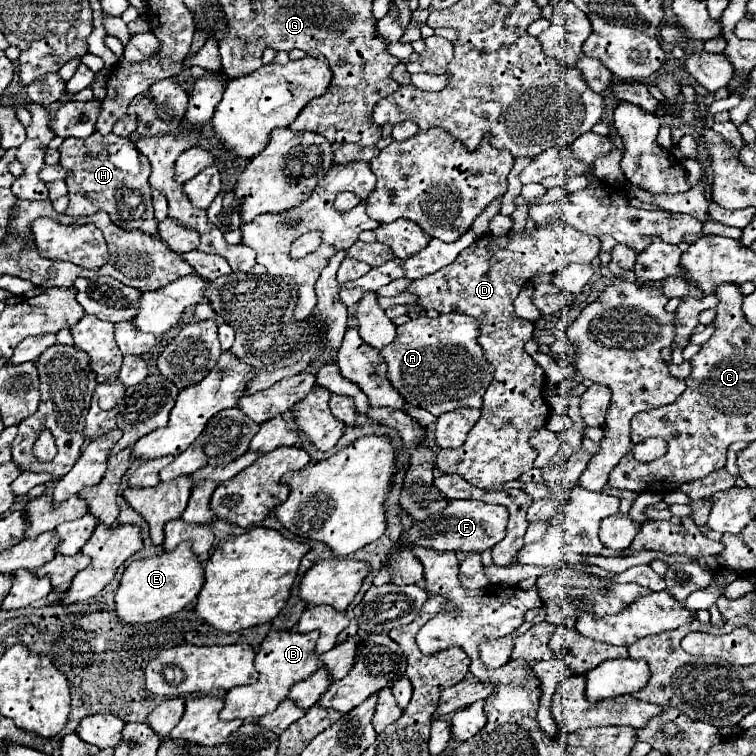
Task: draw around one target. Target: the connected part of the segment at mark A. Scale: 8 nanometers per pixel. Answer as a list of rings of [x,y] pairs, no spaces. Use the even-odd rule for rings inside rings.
[[[450,312],[450,314],[438,314],[436,318],[418,316],[402,326],[396,328],[396,338],[392,344],[388,344],[380,354],[384,356],[388,364],[388,380],[392,386],[400,392],[400,396],[418,408],[424,408],[432,412],[434,416],[440,416],[444,412],[456,410],[456,408],[480,408],[482,396],[492,382],[492,366],[484,358],[484,350],[478,344],[480,328],[478,322],[470,316]]]

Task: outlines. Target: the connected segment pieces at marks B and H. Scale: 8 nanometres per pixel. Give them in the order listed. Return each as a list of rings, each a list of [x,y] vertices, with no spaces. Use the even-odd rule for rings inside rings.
[[[270,632],[266,640],[260,644],[256,654],[256,668],[260,672],[258,682],[252,686],[236,686],[228,690],[224,698],[224,708],[220,712],[222,720],[246,720],[260,718],[266,712],[272,712],[286,696],[292,684],[308,678],[318,670],[318,656],[314,654],[314,644],[318,640],[318,632],[298,634],[298,632]]]
[[[94,132],[86,140],[66,138],[60,150],[60,166],[68,168],[66,186],[70,204],[66,208],[68,216],[90,216],[98,210],[106,210],[110,220],[124,230],[142,230],[146,234],[158,236],[158,222],[154,218],[152,196],[150,196],[150,162],[138,152],[130,138],[116,136],[114,132],[102,136]]]

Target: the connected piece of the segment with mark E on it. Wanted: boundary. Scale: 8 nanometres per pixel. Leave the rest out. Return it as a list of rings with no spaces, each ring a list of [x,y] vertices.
[[[188,542],[180,544],[174,552],[134,560],[130,566],[126,566],[120,586],[114,594],[116,616],[122,624],[156,622],[190,606],[196,600],[202,584],[204,584],[204,570],[198,558],[192,554]]]

